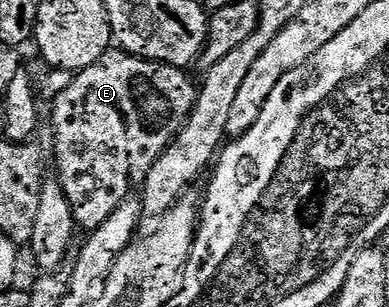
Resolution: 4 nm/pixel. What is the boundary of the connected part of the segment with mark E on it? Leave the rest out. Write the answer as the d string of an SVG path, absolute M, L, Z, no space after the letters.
M109 50L101 58L97 58L97 62L93 62L93 66L89 66L84 72L76 72L70 77L71 85L63 92L64 98L67 99L67 145L63 148L64 177L62 176L62 179L65 181L73 218L80 229L90 230L101 226L117 210L117 206L121 206L121 202L129 199L134 193L131 192L134 188L136 191L143 185L149 170L153 170L153 162L157 162L157 158L161 158L161 154L166 152L170 144L178 138L179 132L190 118L193 106L199 97L196 81L194 84L187 75L188 73L184 69L174 68L171 64L158 64L155 60L142 60L140 56L130 56L128 52L122 50Z

